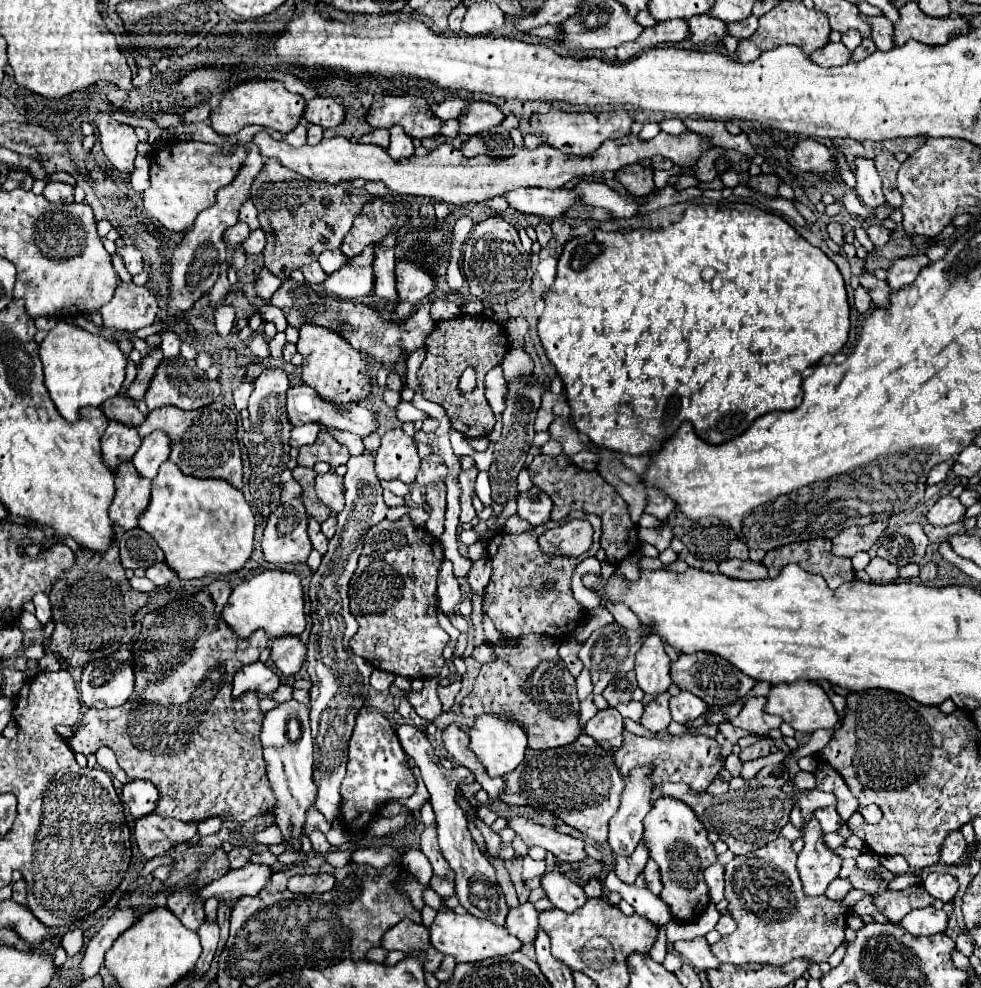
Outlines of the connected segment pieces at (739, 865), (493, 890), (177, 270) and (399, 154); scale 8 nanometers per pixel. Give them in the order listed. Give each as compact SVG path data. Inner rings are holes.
M784 836L750 854L736 856L724 866L724 898L738 928L712 944L712 952L720 962L784 966L796 958L806 958L808 962L820 964L826 962L844 940L848 908L826 896L808 898L802 892L796 854Z
M402 724L402 726L396 728L396 734L398 734L398 738L400 738L402 746L404 746L404 752L420 768L422 780L424 780L428 792L430 792L430 802L432 802L432 808L434 808L434 814L436 814L440 850L442 850L442 856L446 858L446 862L450 864L450 868L456 872L454 884L456 884L456 896L458 896L460 904L470 914L474 914L476 918L486 918L486 920L490 920L494 924L504 924L506 914L508 914L508 904L504 900L502 888L496 882L496 872L490 866L490 862L486 860L486 856L480 852L478 844L472 840L472 836L468 832L468 826L466 826L466 816L462 814L462 808L458 808L456 800L454 800L456 786L473 783L476 780L474 774L464 766L452 768L452 772L446 770L440 764L440 758L436 756L436 752L430 746L428 738L420 730L416 730L414 726Z
M252 148L248 152L248 158L246 158L240 174L236 176L236 180L230 186L218 190L216 204L198 214L192 230L188 230L186 236L182 238L182 242L176 246L176 250L172 254L172 270L170 270L170 300L168 300L170 316L190 310L190 306L198 298L208 294L208 290L214 286L214 282L218 278L218 266L220 266L220 262L226 260L226 244L222 240L222 234L228 226L234 226L238 222L238 210L240 210L242 202L246 202L246 198L250 194L250 184L262 166L264 166L264 158L260 156L258 150Z
M392 126L390 128L390 148L388 148L388 154L394 158L394 160L406 160L410 156L414 156L414 144L412 144L412 138L400 128L400 126Z

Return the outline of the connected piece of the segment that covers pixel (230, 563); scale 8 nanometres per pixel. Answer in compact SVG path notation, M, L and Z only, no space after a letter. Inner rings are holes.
M166 462L160 466L158 476L152 480L152 500L146 508L146 514L140 516L140 528L146 530L162 548L164 562L176 572L182 580L194 580L204 576L228 576L236 570L242 570L252 556L254 540L254 514L244 494L236 490L226 480L202 480L184 476L174 464Z

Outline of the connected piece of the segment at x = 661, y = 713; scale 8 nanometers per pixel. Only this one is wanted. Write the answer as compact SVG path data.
M664 692L658 696L658 700L652 700L650 704L644 706L644 714L640 718L640 724L648 728L650 732L660 732L668 728L670 724L670 708L668 708L670 694Z

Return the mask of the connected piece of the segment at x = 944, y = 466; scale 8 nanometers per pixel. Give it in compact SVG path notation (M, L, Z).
M950 458L946 462L940 462L938 466L934 466L932 472L930 472L930 476L928 476L928 484L938 484L938 482L946 480L948 472L952 470L952 466L954 466L954 458Z

